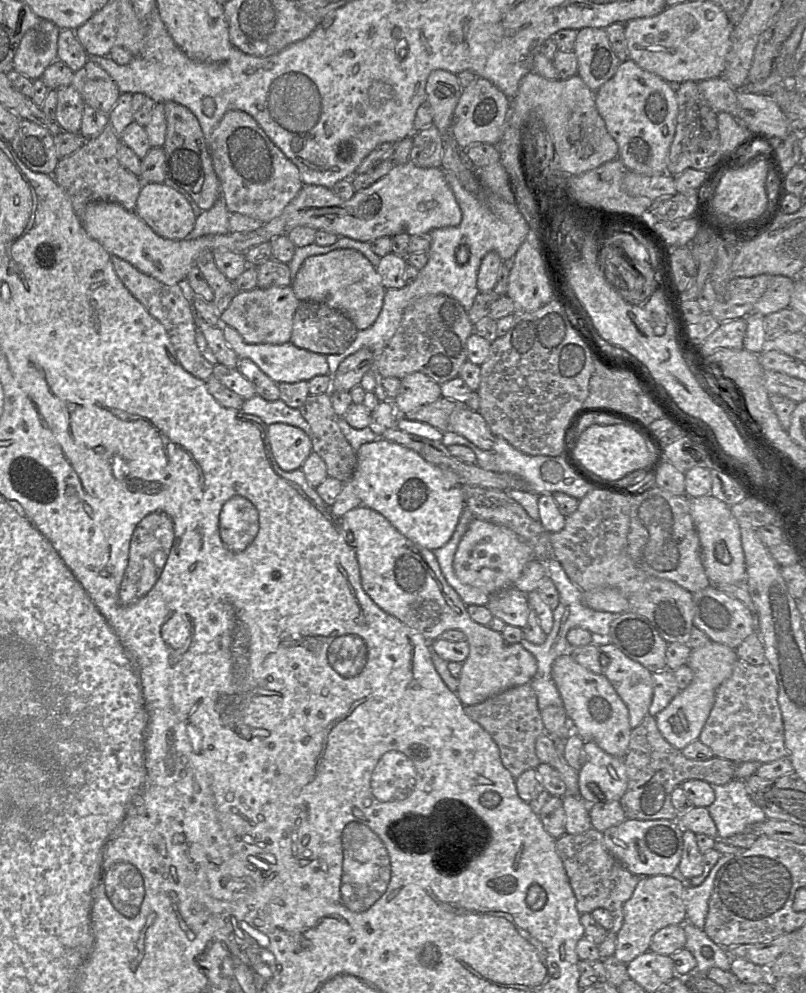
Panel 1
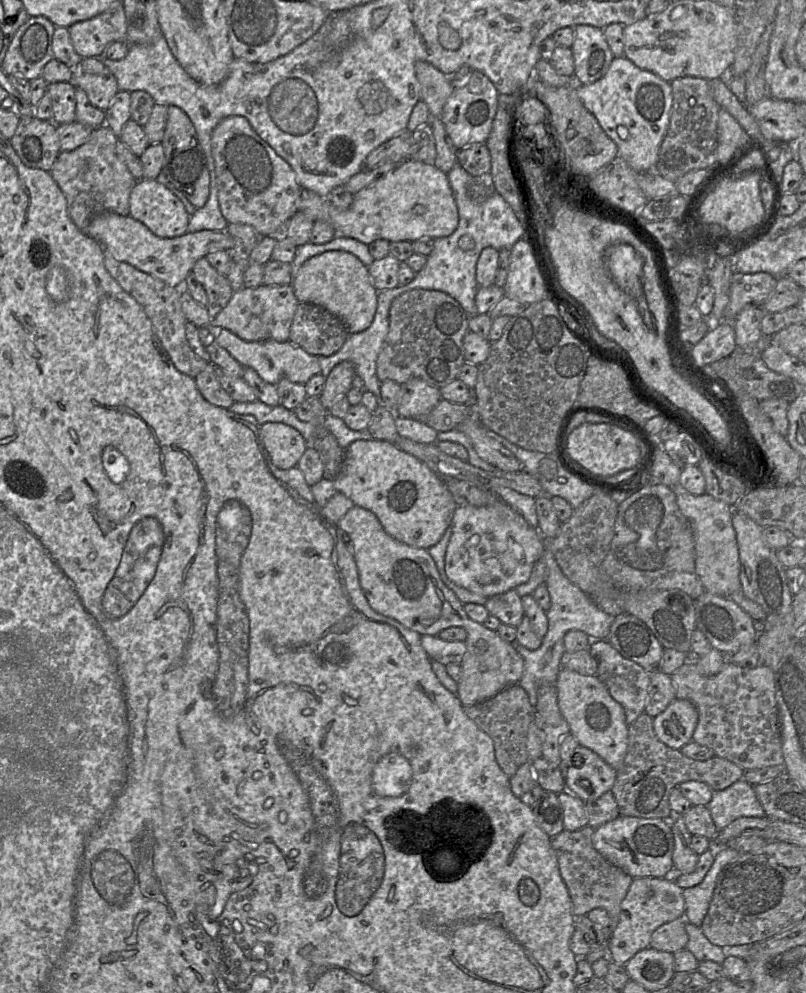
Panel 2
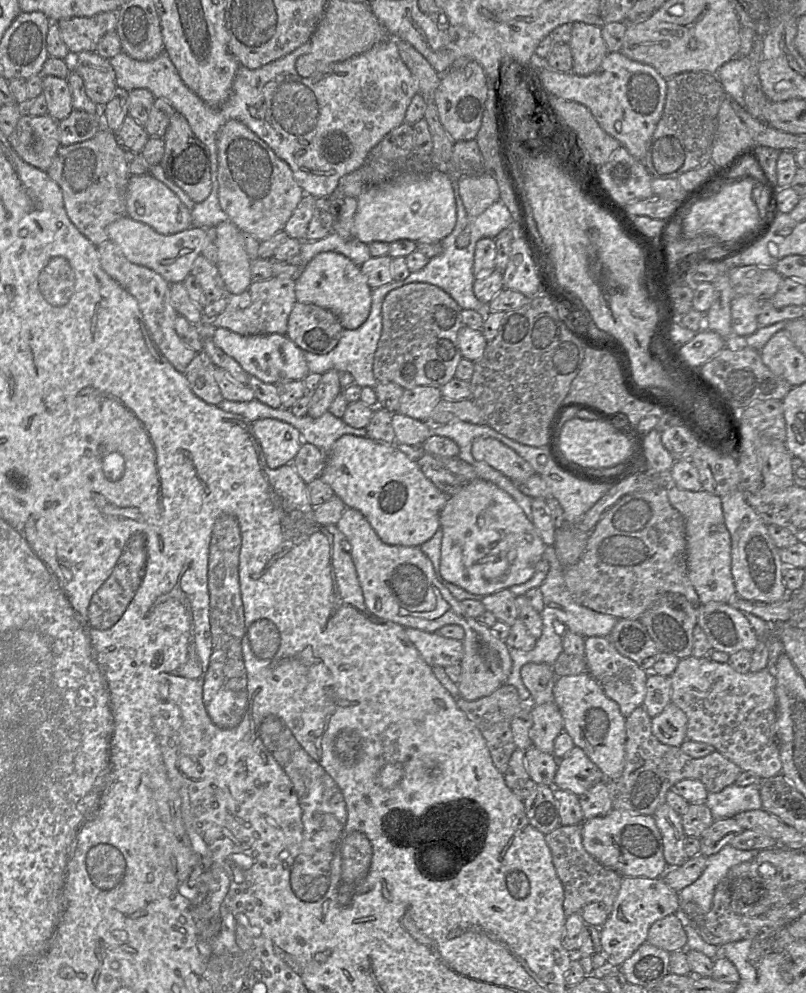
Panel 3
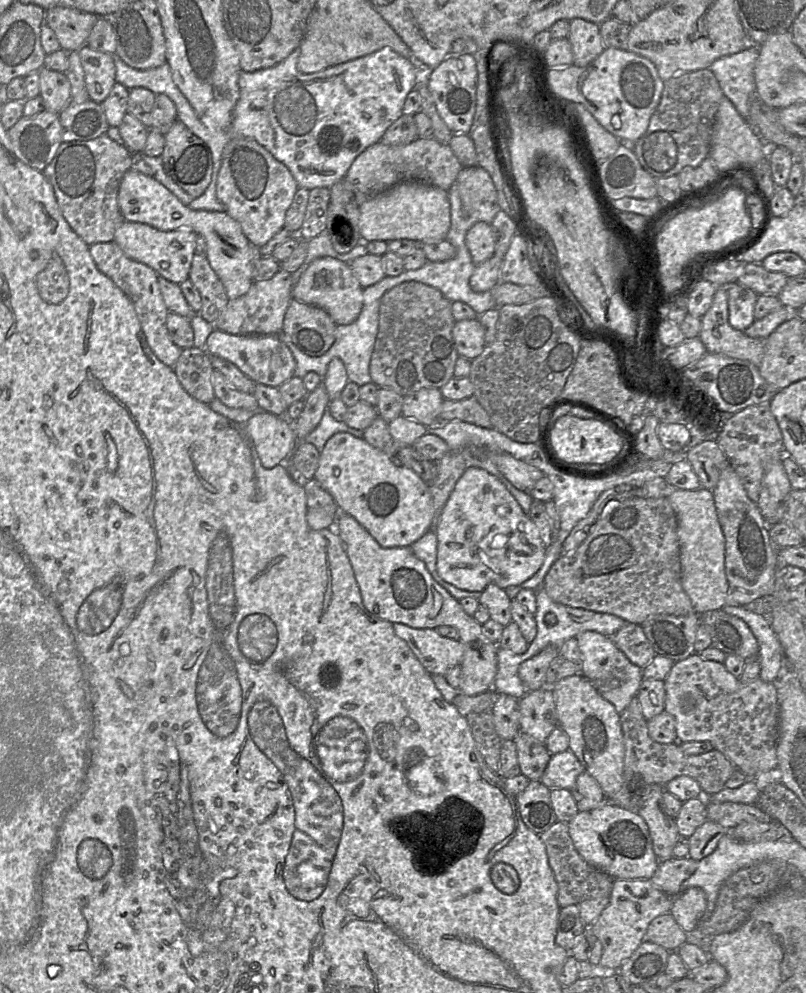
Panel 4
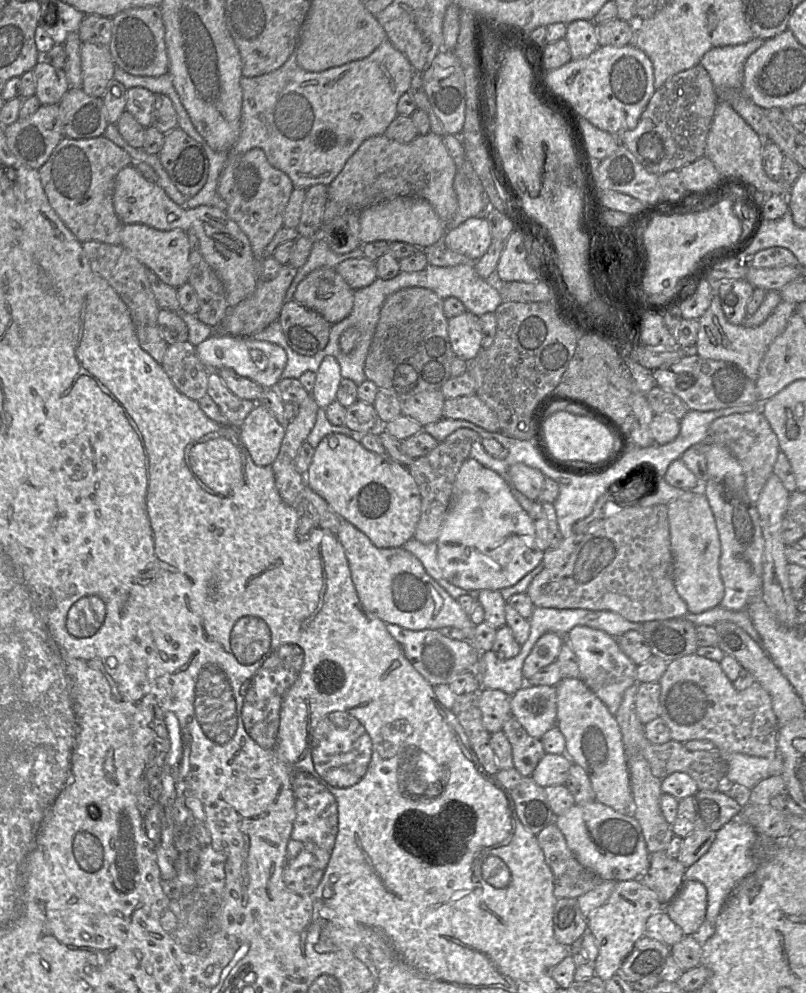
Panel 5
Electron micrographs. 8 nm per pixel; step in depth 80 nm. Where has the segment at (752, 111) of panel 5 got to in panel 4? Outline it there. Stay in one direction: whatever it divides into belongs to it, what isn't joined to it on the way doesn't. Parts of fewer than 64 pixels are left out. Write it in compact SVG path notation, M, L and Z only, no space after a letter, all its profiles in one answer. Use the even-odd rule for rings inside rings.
M749 42L742 51L720 57L709 67L724 97L733 103L746 120L749 116L749 99L755 91L754 67L758 58L758 46Z

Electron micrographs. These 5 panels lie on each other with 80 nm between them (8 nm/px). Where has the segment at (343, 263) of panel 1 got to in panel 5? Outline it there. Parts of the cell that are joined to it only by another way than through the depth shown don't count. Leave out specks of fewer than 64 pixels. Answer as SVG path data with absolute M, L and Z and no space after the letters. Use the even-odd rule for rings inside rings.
M320 267L298 284L293 299L334 324L350 314L354 291L335 268Z

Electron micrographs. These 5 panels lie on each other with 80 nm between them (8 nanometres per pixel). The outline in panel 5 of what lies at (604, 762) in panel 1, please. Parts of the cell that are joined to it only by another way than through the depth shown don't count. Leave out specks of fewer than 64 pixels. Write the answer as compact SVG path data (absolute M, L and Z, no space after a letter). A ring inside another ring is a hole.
M548 754L541 758L531 777L541 787L565 785L572 761L566 754Z

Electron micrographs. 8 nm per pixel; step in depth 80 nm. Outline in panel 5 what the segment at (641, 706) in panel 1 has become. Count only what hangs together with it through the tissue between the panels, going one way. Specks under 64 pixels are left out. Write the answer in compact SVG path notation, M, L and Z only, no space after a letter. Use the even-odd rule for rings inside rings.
M575 626L566 635L567 642L578 660L579 678L605 704L612 715L620 707L624 692L636 681L636 667L621 650L616 638L587 626Z

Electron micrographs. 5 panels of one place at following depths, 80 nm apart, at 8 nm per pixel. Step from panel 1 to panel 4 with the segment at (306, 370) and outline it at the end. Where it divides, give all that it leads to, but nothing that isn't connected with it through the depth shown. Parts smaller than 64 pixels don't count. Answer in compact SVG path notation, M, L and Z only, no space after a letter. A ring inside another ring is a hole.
M214 329L206 340L205 350L236 365L255 384L279 387L294 376L296 362L287 345L277 336L233 335Z

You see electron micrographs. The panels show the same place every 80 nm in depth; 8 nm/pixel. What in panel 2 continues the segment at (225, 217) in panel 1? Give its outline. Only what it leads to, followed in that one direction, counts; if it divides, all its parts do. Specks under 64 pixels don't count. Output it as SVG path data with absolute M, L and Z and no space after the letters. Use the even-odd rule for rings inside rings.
M210 173L210 194L206 204L196 210L191 215L187 232L197 232L200 230L226 231L228 222L222 215L217 191L217 175Z

